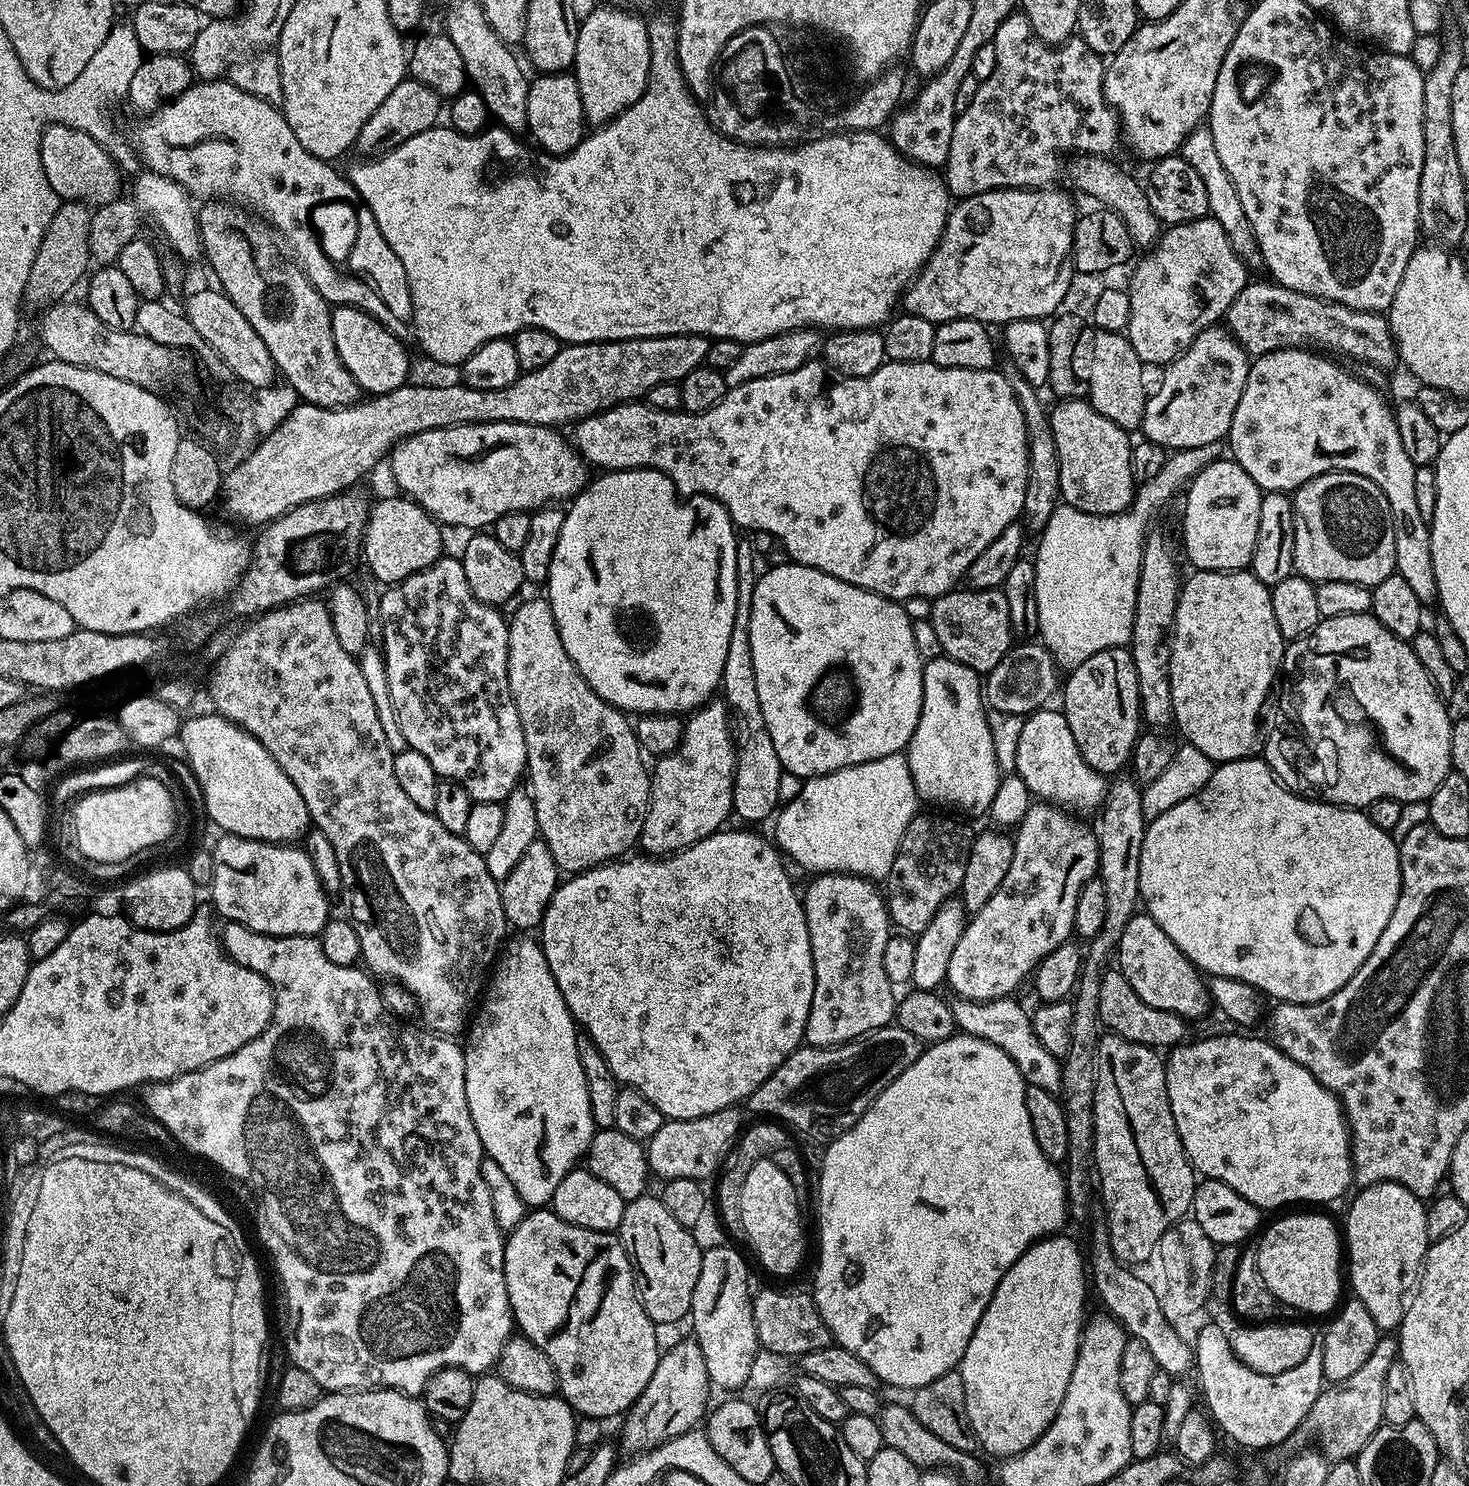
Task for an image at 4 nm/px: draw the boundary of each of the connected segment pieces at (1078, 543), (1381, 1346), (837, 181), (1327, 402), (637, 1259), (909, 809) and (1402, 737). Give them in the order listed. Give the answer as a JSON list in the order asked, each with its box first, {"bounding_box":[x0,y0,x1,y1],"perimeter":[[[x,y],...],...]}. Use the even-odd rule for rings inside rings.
[{"bounding_box":[1034,444,1221,670],"perimeter":[[[1220,444],[1198,446],[1197,448],[1177,448],[1165,459],[1162,470],[1154,474],[1154,478],[1143,481],[1136,489],[1136,497],[1125,512],[1099,516],[1086,514],[1069,504],[1061,503],[1050,514],[1050,522],[1046,522],[1043,532],[1039,533],[1040,549],[1034,555],[1036,565],[1036,597],[1038,598],[1038,633],[1039,643],[1043,644],[1056,658],[1061,669],[1071,670],[1086,662],[1094,654],[1111,648],[1122,648],[1132,643],[1134,630],[1134,610],[1138,598],[1138,578],[1142,570],[1142,550],[1144,540],[1150,531],[1148,523],[1152,515],[1163,504],[1172,500],[1176,491],[1187,489],[1192,479],[1207,464],[1221,459]]]},{"bounding_box":[1290,1334,1400,1462],"perimeter":[[[1384,1334],[1379,1337],[1376,1341],[1376,1345],[1374,1346],[1374,1354],[1370,1354],[1370,1358],[1366,1358],[1366,1362],[1360,1369],[1354,1374],[1350,1374],[1350,1378],[1346,1378],[1342,1383],[1337,1384],[1335,1386],[1328,1386],[1321,1391],[1320,1396],[1314,1402],[1314,1406],[1310,1406],[1310,1410],[1306,1414],[1306,1418],[1302,1423],[1300,1423],[1299,1428],[1296,1429],[1295,1432],[1292,1433],[1290,1437],[1290,1444],[1293,1444],[1293,1449],[1300,1450],[1305,1447],[1304,1444],[1307,1440],[1313,1440],[1315,1447],[1319,1449],[1319,1451],[1323,1452],[1325,1456],[1328,1457],[1329,1461],[1335,1462],[1338,1460],[1350,1460],[1357,1456],[1359,1456],[1360,1451],[1364,1449],[1366,1446],[1366,1442],[1370,1442],[1370,1438],[1376,1431],[1382,1427],[1384,1424],[1384,1415],[1382,1414],[1382,1394],[1386,1394],[1386,1374],[1390,1371],[1390,1366],[1394,1366],[1398,1362],[1398,1357],[1400,1355],[1400,1341],[1397,1339],[1395,1335],[1392,1334]]]},{"bounding_box":[347,42,950,366],"perimeter":[[[656,42],[656,64],[654,64],[654,54],[650,54],[650,74],[648,75],[648,90],[622,114],[618,114],[609,124],[599,125],[595,130],[589,131],[584,139],[580,141],[575,150],[567,152],[565,156],[553,156],[551,152],[537,150],[535,147],[527,148],[523,144],[523,139],[518,138],[517,133],[507,132],[505,128],[499,126],[489,126],[482,132],[458,132],[451,126],[437,126],[426,130],[422,134],[414,134],[406,138],[394,150],[375,158],[364,158],[352,169],[347,169],[348,181],[358,190],[363,207],[372,211],[372,224],[376,224],[386,242],[390,244],[391,250],[398,254],[399,261],[406,268],[406,278],[409,279],[410,294],[413,298],[413,312],[410,319],[411,327],[414,329],[414,340],[420,343],[420,348],[432,360],[437,360],[440,364],[453,364],[459,366],[464,363],[478,346],[482,346],[491,340],[502,340],[511,338],[524,328],[537,328],[546,330],[554,334],[556,339],[564,344],[593,344],[594,342],[606,342],[607,340],[633,340],[634,338],[650,338],[651,336],[677,336],[678,334],[698,334],[707,336],[712,340],[736,340],[740,345],[753,344],[762,338],[770,338],[774,334],[789,332],[795,328],[815,328],[817,330],[839,330],[842,332],[852,332],[855,328],[874,328],[879,329],[888,323],[890,317],[897,311],[906,289],[912,281],[920,275],[920,269],[924,263],[932,257],[932,251],[938,246],[942,230],[948,221],[950,211],[950,193],[947,184],[944,182],[943,175],[931,167],[924,167],[923,164],[909,160],[892,144],[887,135],[879,131],[874,132],[841,132],[833,131],[833,136],[820,136],[817,140],[809,139],[792,147],[782,148],[757,148],[754,144],[740,144],[736,140],[731,140],[724,136],[717,128],[712,127],[711,119],[700,109],[701,101],[693,96],[691,88],[684,80],[684,75],[680,69],[680,59],[676,53],[676,44],[664,44]]]},{"bounding_box":[1226,348,1436,605],"perimeter":[[[1279,348],[1265,356],[1255,357],[1249,363],[1246,386],[1242,390],[1242,398],[1238,398],[1238,410],[1234,410],[1234,422],[1230,426],[1226,437],[1227,443],[1232,443],[1231,459],[1240,464],[1242,470],[1246,470],[1246,474],[1250,474],[1250,478],[1254,478],[1256,485],[1264,492],[1287,492],[1292,494],[1306,482],[1310,482],[1316,476],[1321,476],[1327,472],[1353,472],[1354,474],[1362,474],[1362,478],[1370,478],[1370,482],[1374,482],[1374,486],[1378,486],[1378,490],[1382,490],[1382,494],[1386,494],[1386,498],[1392,507],[1394,554],[1396,555],[1395,575],[1406,578],[1406,583],[1414,590],[1414,594],[1418,594],[1421,604],[1431,605],[1430,602],[1433,603],[1436,600],[1436,583],[1434,582],[1434,566],[1430,558],[1430,521],[1422,518],[1422,513],[1418,511],[1418,501],[1414,495],[1414,474],[1418,466],[1414,462],[1410,462],[1406,450],[1402,447],[1402,438],[1398,435],[1396,417],[1390,404],[1388,408],[1387,402],[1380,397],[1382,395],[1381,389],[1372,387],[1362,380],[1359,375],[1353,374],[1351,376],[1346,369],[1339,368],[1334,361],[1327,360],[1327,358],[1332,359],[1327,355],[1317,354],[1315,351],[1305,350],[1304,348]]]},{"bounding_box":[618,1194,704,1324],"perimeter":[[[645,1194],[625,1203],[618,1235],[632,1260],[636,1290],[653,1324],[676,1324],[683,1316],[685,1319],[692,1310],[694,1285],[698,1283],[704,1257],[691,1231],[683,1228],[655,1195]]]},{"bounding_box":[775,752,918,882],"perimeter":[[[895,752],[874,762],[843,768],[825,776],[803,781],[801,793],[787,801],[775,813],[775,843],[789,861],[809,868],[812,874],[846,872],[849,876],[865,876],[873,882],[884,882],[894,865],[895,854],[911,820],[918,813],[918,797],[911,777],[907,755]]]},{"bounding_box":[1262,612,1453,810],"perimeter":[[[1371,612],[1362,614],[1342,614],[1321,619],[1313,632],[1293,640],[1285,647],[1282,665],[1282,684],[1284,693],[1280,696],[1280,709],[1276,712],[1276,721],[1272,724],[1272,733],[1267,733],[1262,744],[1263,759],[1268,761],[1268,767],[1280,780],[1280,783],[1290,791],[1314,800],[1322,800],[1325,804],[1338,804],[1345,808],[1357,810],[1367,809],[1370,802],[1378,802],[1378,798],[1394,798],[1406,805],[1415,800],[1427,801],[1429,796],[1438,790],[1442,778],[1452,771],[1450,762],[1450,730],[1453,717],[1448,716],[1445,697],[1437,692],[1430,674],[1418,662],[1418,654],[1414,654],[1409,641],[1398,638],[1378,622]]]}]

